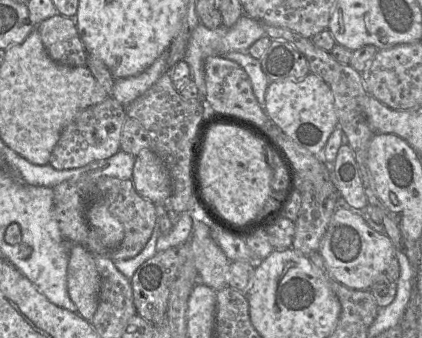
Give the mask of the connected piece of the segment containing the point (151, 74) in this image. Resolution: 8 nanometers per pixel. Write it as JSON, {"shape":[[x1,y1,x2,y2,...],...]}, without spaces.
{"shape":[[166,51,143,72,114,81,112,97,124,106,145,93,166,70]]}

